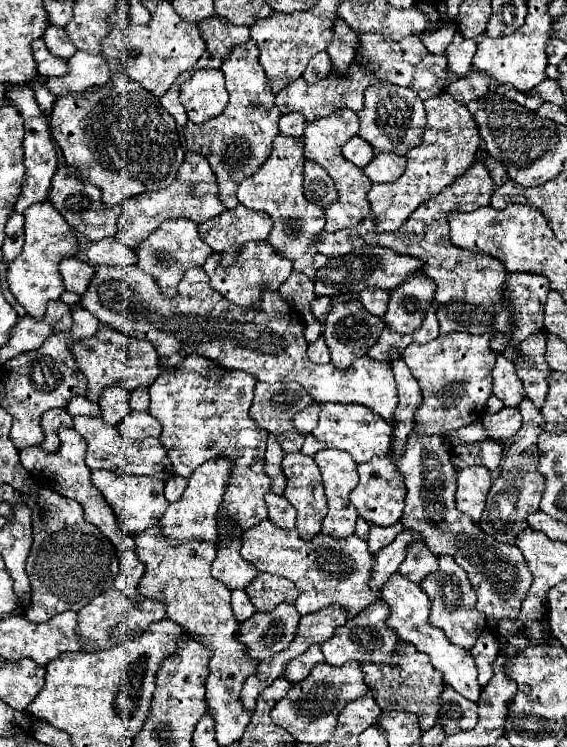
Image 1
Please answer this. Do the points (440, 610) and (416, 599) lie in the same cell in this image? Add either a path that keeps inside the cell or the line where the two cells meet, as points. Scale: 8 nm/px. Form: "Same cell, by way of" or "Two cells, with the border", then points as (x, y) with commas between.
Two cells, with the border (419, 584), (419, 587), (429, 596), (431, 602), (429, 623), (437, 629), (442, 629), (451, 643), (469, 650)

